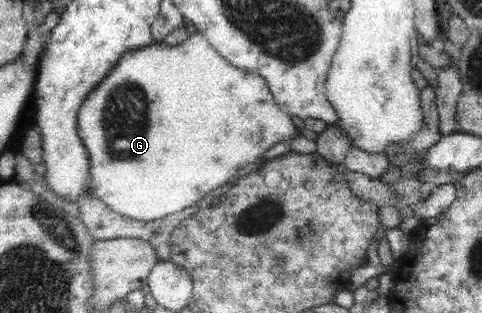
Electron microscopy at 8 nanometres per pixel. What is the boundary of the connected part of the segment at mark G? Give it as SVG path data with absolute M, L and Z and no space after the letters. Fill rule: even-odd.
M198 31L195 34L190 34L178 45L164 45L163 40L153 40L150 45L126 51L109 75L84 97L84 101L78 109L76 129L78 129L78 136L88 152L88 172L90 172L92 192L95 197L102 200L114 214L118 213L138 222L156 221L184 211L188 207L194 207L196 202L206 194L219 188L220 185L224 186L230 177L236 175L237 171L254 163L272 145L283 141L290 142L298 133L290 115L286 114L284 110L280 110L276 105L266 80L260 75L252 75L228 64L220 54L214 51L204 34L200 34Z

